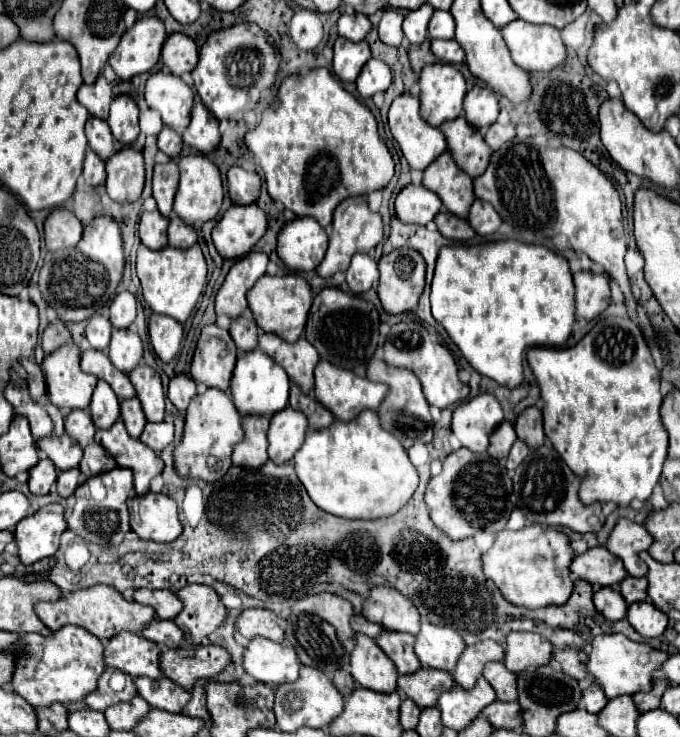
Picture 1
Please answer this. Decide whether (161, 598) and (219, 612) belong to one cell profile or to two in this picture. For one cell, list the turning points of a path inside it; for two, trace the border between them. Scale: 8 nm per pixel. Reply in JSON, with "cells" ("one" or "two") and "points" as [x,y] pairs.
{"cells":"two","points":[[174,620],[179,616],[179,613],[181,613],[182,611],[182,601],[176,596],[175,591]]}

